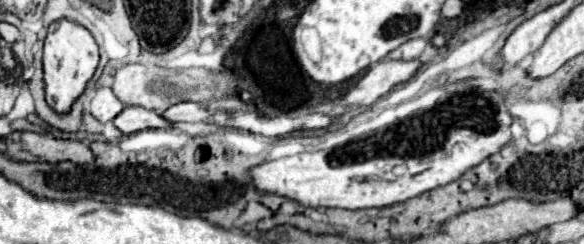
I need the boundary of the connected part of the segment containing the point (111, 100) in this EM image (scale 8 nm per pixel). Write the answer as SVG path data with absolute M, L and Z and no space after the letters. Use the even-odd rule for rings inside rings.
M99 88L95 98L91 100L89 112L99 122L111 122L115 120L115 116L119 116L119 112L123 112L123 108L127 106L111 92L111 88Z

